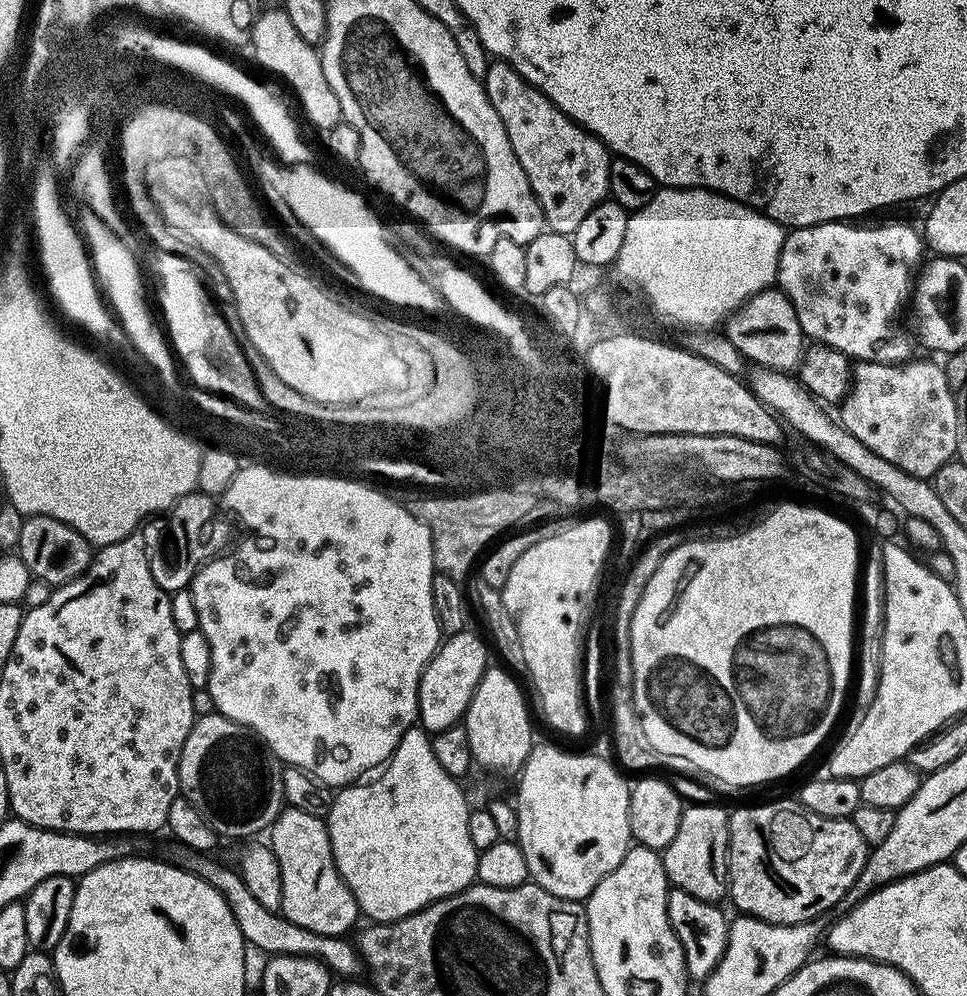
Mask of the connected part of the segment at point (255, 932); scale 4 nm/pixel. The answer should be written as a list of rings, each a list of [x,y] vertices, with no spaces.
[[[192,854],[187,857],[187,867],[207,880],[210,886],[216,888],[216,892],[228,903],[228,909],[234,914],[238,926],[242,930],[245,941],[262,951],[273,956],[315,956],[317,960],[328,968],[329,972],[340,978],[356,978],[360,970],[362,972],[362,957],[355,947],[347,944],[344,936],[323,936],[314,930],[306,930],[294,922],[284,919],[280,912],[271,912],[246,890],[246,882],[242,882],[239,871],[235,867],[223,868],[220,864],[208,860],[207,855]]]

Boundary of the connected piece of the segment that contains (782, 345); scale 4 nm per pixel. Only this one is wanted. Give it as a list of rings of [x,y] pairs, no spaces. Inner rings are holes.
[[[776,286],[751,296],[724,321],[722,331],[734,346],[738,346],[738,350],[742,350],[745,361],[761,368],[792,374],[799,369],[800,360],[804,357],[806,337],[802,326],[798,326],[798,314],[794,314],[788,295]]]

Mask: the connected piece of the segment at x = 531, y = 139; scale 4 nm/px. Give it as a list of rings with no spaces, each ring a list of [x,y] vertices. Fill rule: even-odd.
[[[493,59],[489,63],[483,81],[486,94],[490,98],[490,106],[498,110],[498,118],[502,118],[502,126],[506,126],[506,138],[510,138],[510,146],[522,162],[522,170],[526,170],[526,178],[530,182],[532,192],[538,198],[544,222],[549,232],[557,232],[563,236],[571,236],[582,218],[594,210],[609,195],[610,166],[612,160],[608,147],[598,137],[586,131],[581,124],[576,124],[546,94],[542,94],[518,70],[514,70],[504,60]]]

